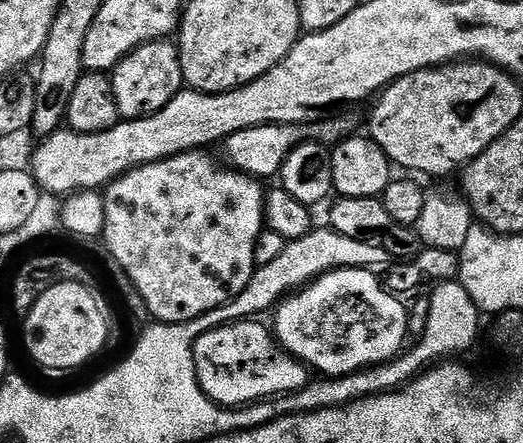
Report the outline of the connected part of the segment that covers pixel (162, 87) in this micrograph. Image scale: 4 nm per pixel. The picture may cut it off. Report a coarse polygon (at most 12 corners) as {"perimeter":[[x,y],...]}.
{"perimeter":[[171,40],[147,42],[109,77],[119,116],[148,118],[185,86]]}

